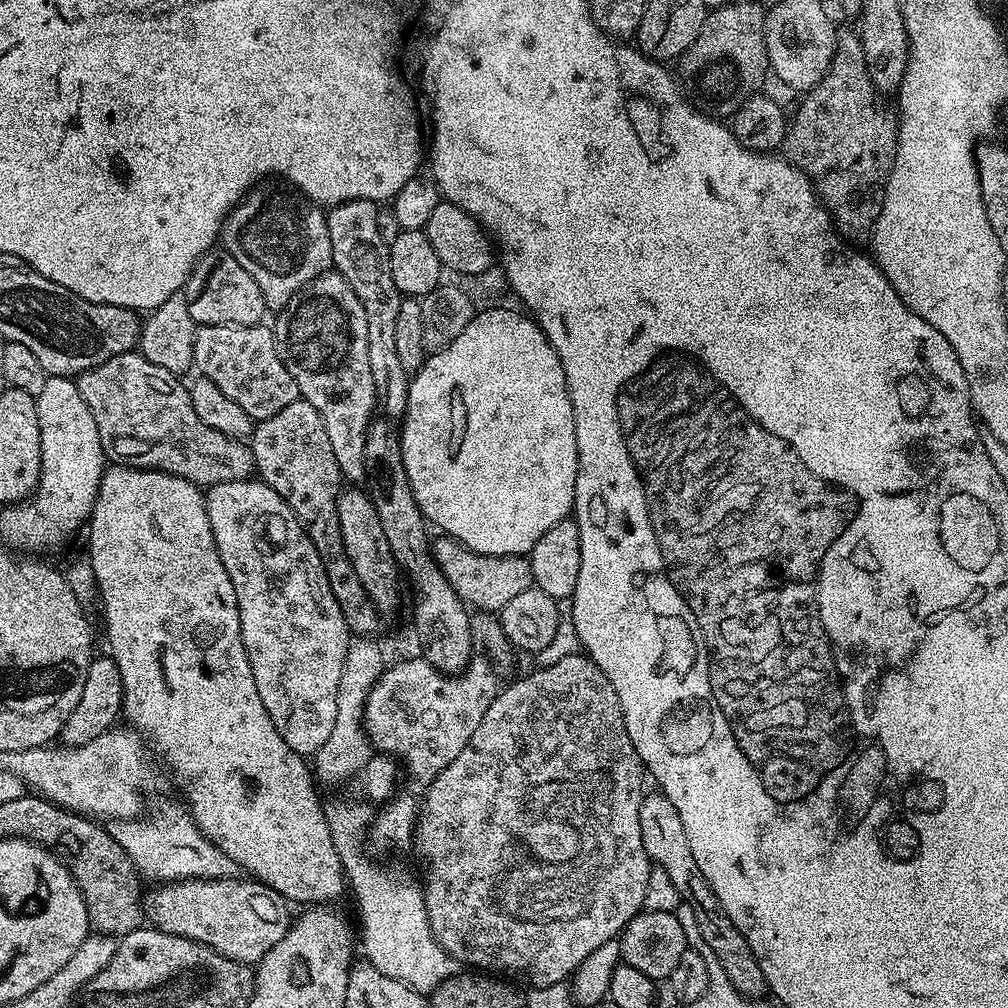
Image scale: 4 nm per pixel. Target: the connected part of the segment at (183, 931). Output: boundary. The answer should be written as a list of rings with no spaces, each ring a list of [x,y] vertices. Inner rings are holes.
[[[225,878],[223,880],[174,880],[161,883],[152,893],[147,893],[143,905],[147,923],[151,927],[162,930],[166,934],[174,934],[182,938],[190,938],[194,942],[204,944],[210,950],[222,954],[239,964],[255,966],[261,958],[287,934],[290,927],[288,908],[290,902],[282,894],[278,894],[270,886],[261,884],[255,878]]]

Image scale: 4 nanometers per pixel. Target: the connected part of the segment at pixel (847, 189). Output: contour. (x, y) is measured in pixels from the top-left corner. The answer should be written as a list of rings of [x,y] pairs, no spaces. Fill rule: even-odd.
[[[841,27],[836,34],[830,70],[824,75],[822,82],[801,99],[804,101],[797,106],[796,117],[791,117],[788,134],[782,145],[784,159],[807,176],[821,204],[832,217],[832,227],[852,246],[864,246],[871,241],[878,214],[882,210],[884,187],[888,185],[890,170],[896,157],[898,116],[895,111],[887,112],[879,99],[883,100],[872,85],[859,35],[853,29],[851,32],[850,29]]]

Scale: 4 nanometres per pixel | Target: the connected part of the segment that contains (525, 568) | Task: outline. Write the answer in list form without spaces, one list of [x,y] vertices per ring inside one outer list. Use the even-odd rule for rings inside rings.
[[[437,535],[431,541],[430,551],[442,574],[454,586],[458,598],[469,609],[481,608],[484,614],[499,613],[506,602],[511,602],[522,590],[533,587],[532,571],[527,559],[522,556],[487,556],[470,551],[465,544],[460,544],[450,536]]]

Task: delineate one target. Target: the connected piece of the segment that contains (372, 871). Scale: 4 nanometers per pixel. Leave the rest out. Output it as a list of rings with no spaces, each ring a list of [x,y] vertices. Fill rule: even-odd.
[[[359,802],[360,804],[328,804],[326,808],[326,815],[328,817],[328,825],[330,826],[330,838],[334,838],[334,850],[338,850],[338,858],[342,862],[344,867],[344,875],[346,877],[347,887],[350,889],[350,892],[353,892],[356,895],[356,904],[360,907],[360,928],[358,924],[358,936],[364,939],[364,952],[366,955],[367,963],[373,964],[376,969],[378,969],[382,974],[386,974],[386,978],[394,978],[394,982],[402,982],[402,986],[406,986],[410,990],[419,992],[421,994],[431,994],[434,989],[436,989],[439,984],[450,978],[457,971],[458,964],[457,961],[452,959],[450,954],[446,954],[446,950],[442,950],[442,946],[434,938],[434,934],[430,930],[430,918],[426,914],[426,906],[424,905],[424,894],[419,887],[416,888],[414,885],[410,884],[406,880],[399,880],[392,872],[387,872],[380,864],[375,864],[374,861],[368,857],[368,852],[364,849],[364,839],[369,839],[370,829],[374,824],[374,812],[367,803]]]

